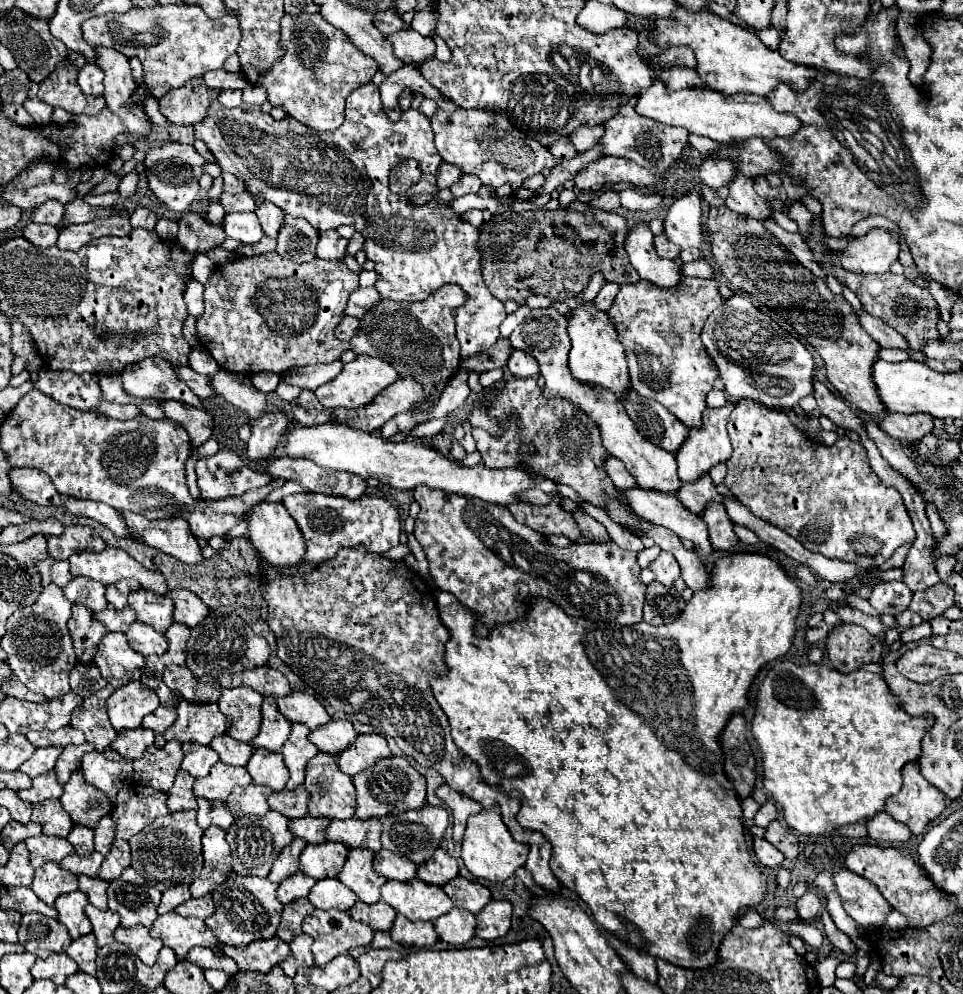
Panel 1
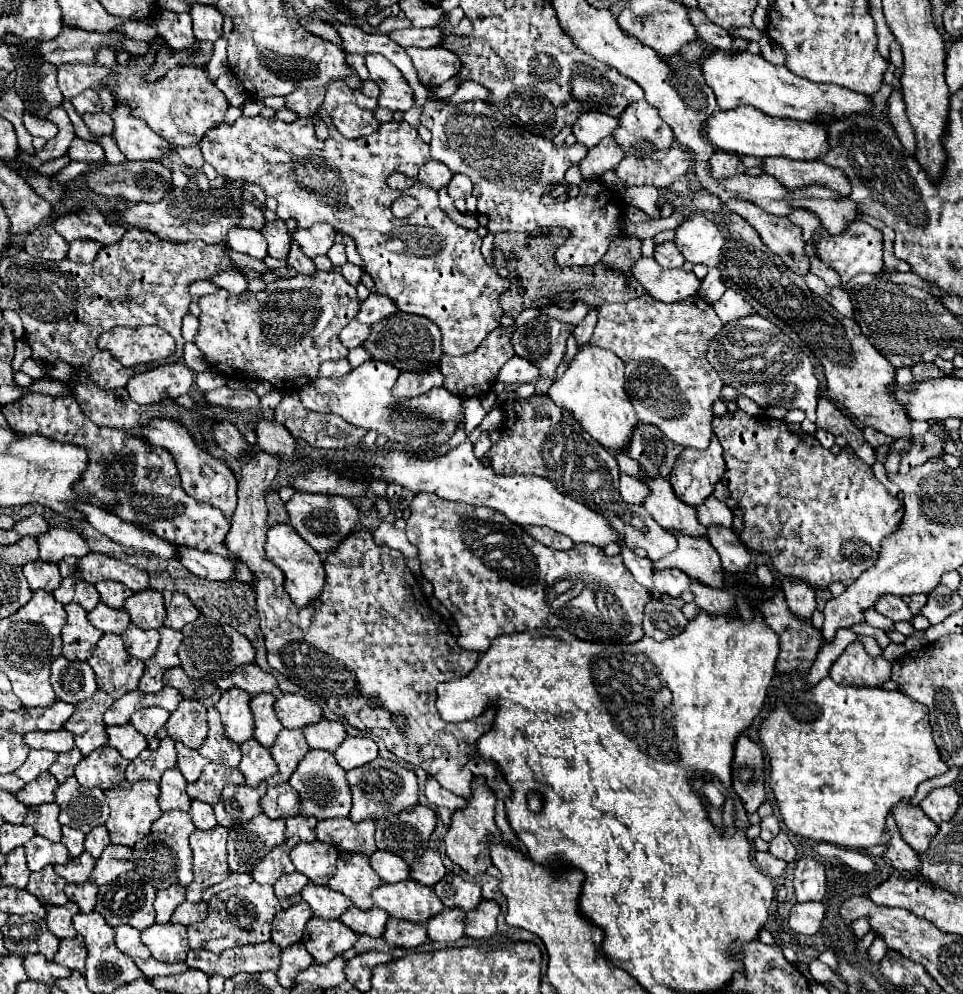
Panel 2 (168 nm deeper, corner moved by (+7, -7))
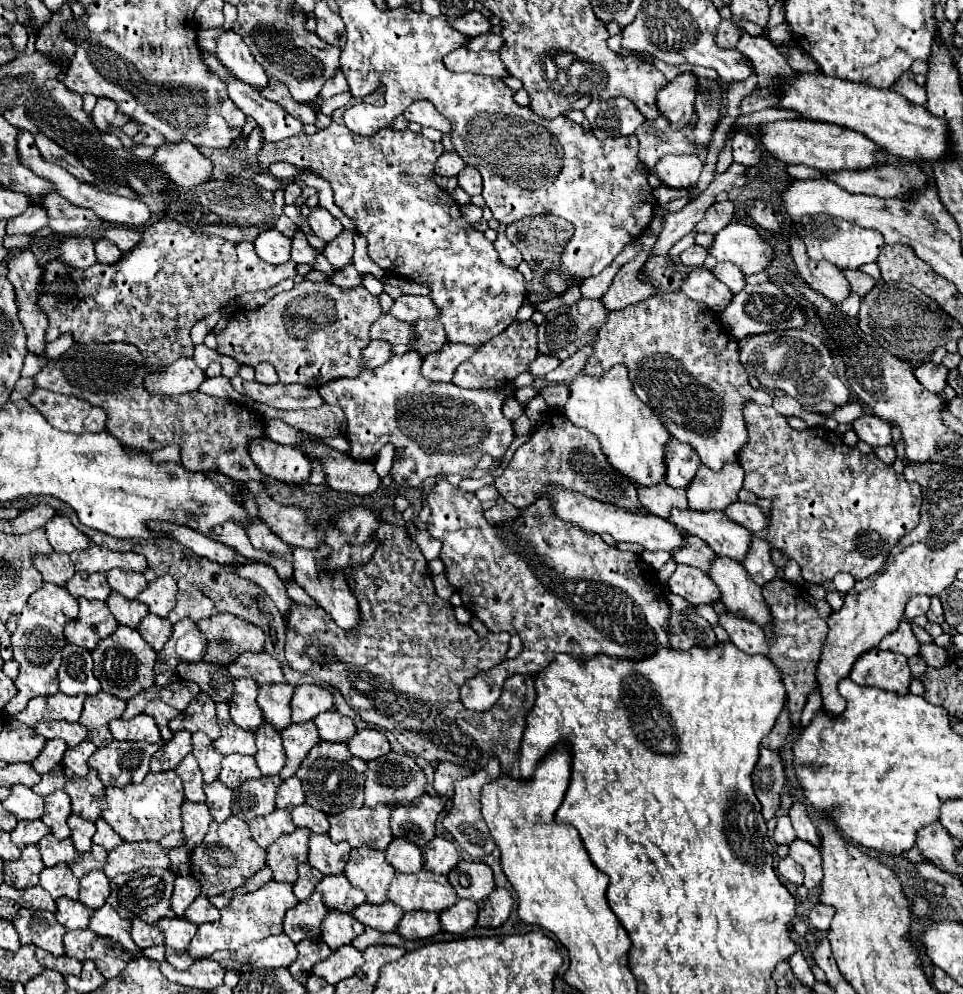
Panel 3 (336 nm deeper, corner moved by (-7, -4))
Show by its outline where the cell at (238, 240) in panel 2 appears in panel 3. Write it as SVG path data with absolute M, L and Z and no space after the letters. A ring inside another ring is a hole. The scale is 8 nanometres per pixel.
M265 230L255 238L253 246L257 256L269 264L283 264L289 260L291 240L277 230Z

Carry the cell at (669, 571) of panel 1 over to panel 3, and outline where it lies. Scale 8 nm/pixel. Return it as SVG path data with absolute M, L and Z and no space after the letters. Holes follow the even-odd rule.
M677 564L677 570L667 582L673 594L687 598L691 604L711 604L719 600L719 588L711 582L703 570L695 570L687 564Z

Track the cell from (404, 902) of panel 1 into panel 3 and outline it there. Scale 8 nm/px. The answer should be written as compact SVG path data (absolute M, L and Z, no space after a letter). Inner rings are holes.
M421 870L419 874L397 874L391 880L387 898L405 912L425 910L437 914L457 902L457 894L449 886L447 876L431 874L427 870Z

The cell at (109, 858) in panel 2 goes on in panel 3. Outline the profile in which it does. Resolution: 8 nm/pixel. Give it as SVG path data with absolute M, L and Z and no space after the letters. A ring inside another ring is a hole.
M181 832L169 834L163 842L123 842L121 846L113 848L107 856L105 862L105 876L115 878L123 872L133 872L139 868L151 868L151 866L161 866L169 868L167 860L167 848L179 846L183 840Z

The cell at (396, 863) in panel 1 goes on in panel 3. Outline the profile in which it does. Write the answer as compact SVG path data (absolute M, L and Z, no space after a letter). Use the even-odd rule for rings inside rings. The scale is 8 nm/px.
M393 838L385 854L387 854L387 862L401 874L415 874L423 868L421 850L403 838Z

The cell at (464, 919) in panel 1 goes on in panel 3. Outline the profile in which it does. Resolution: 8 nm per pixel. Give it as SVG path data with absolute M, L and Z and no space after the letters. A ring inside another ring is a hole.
M457 900L455 906L451 906L449 910L443 910L439 914L441 926L445 932L449 934L465 934L469 932L475 922L477 922L477 904L471 900Z

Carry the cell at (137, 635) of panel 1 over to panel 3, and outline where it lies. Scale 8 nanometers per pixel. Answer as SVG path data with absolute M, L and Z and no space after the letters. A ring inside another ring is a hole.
M147 614L141 624L139 624L139 634L143 636L143 640L155 650L159 652L165 642L171 636L171 622L167 618L155 618L155 614Z

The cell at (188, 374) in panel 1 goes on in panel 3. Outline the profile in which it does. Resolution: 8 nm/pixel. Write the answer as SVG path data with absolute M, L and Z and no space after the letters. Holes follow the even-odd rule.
M241 376L231 378L231 386L243 394L249 396L257 404L265 404L279 410L301 410L301 408L319 408L323 404L321 396L317 394L317 388L301 386L301 384L273 384L265 386L259 382L245 382Z

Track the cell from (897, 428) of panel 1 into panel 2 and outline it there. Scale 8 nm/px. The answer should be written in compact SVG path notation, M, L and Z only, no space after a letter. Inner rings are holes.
M863 427L863 437L873 449L877 449L879 445L891 445L893 443L893 441L889 441L889 437L883 437L883 433L877 433L875 429L869 429L869 427Z

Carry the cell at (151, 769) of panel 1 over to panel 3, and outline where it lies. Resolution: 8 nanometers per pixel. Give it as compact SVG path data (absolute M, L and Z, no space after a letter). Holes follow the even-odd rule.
M179 730L175 732L171 742L165 742L151 758L151 772L167 772L167 770L175 770L179 766L179 762L191 754L193 746L191 746L191 732L187 730Z

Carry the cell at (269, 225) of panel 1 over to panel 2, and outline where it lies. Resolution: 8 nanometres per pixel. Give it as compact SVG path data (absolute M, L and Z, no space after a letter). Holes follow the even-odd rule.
M279 219L279 221L267 221L265 229L261 231L269 243L269 257L275 259L285 259L289 255L289 247L291 247L291 233L287 229L287 225Z

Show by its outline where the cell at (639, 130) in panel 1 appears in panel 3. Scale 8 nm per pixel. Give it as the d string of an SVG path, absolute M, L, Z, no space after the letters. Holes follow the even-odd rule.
M685 72L671 80L657 94L657 110L659 116L667 118L669 132L681 132L693 118L693 102L695 102L695 76Z

